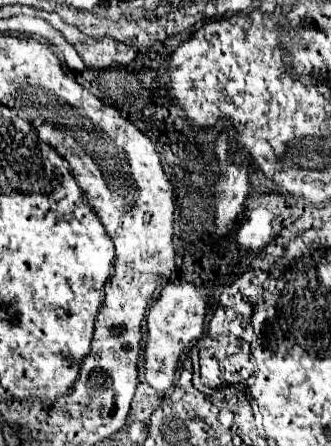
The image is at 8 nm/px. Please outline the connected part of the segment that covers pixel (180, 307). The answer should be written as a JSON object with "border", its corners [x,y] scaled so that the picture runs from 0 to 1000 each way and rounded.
{"border":[[[511,632],[492,646],[480,673],[468,677],[444,709],[444,767],[432,798],[438,852],[468,879],[498,883],[523,865],[541,798],[571,776],[571,767],[607,758],[613,713],[619,713],[619,655],[607,646],[571,632],[547,637]]]}

